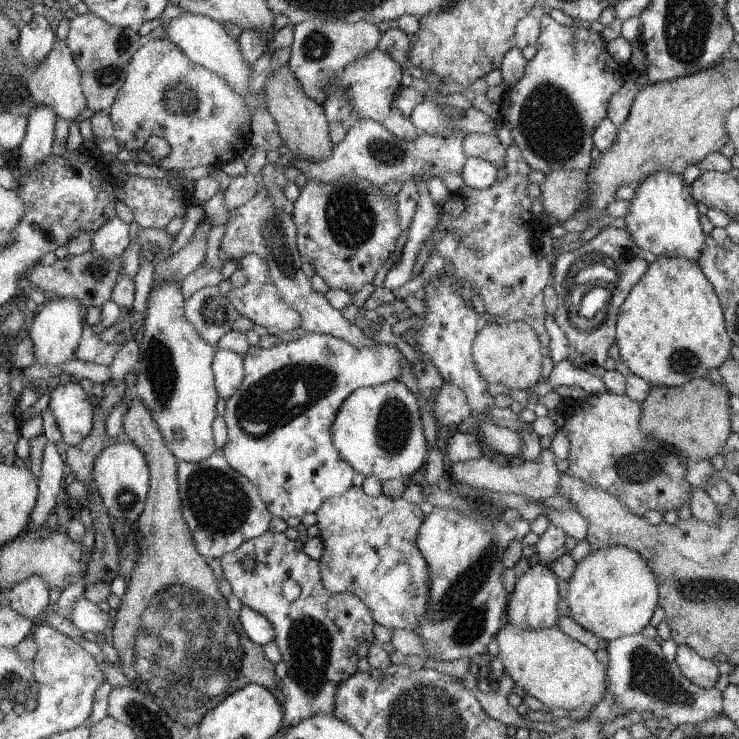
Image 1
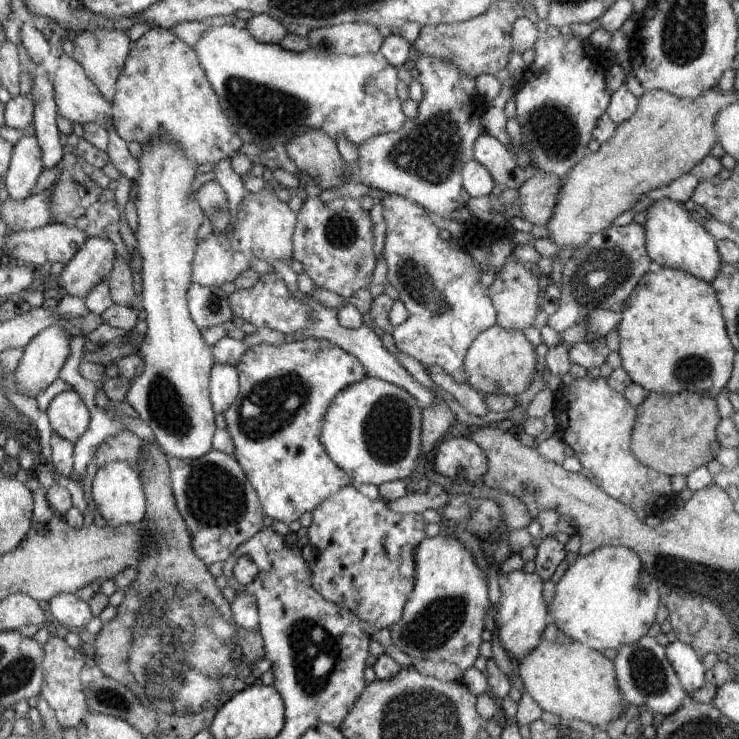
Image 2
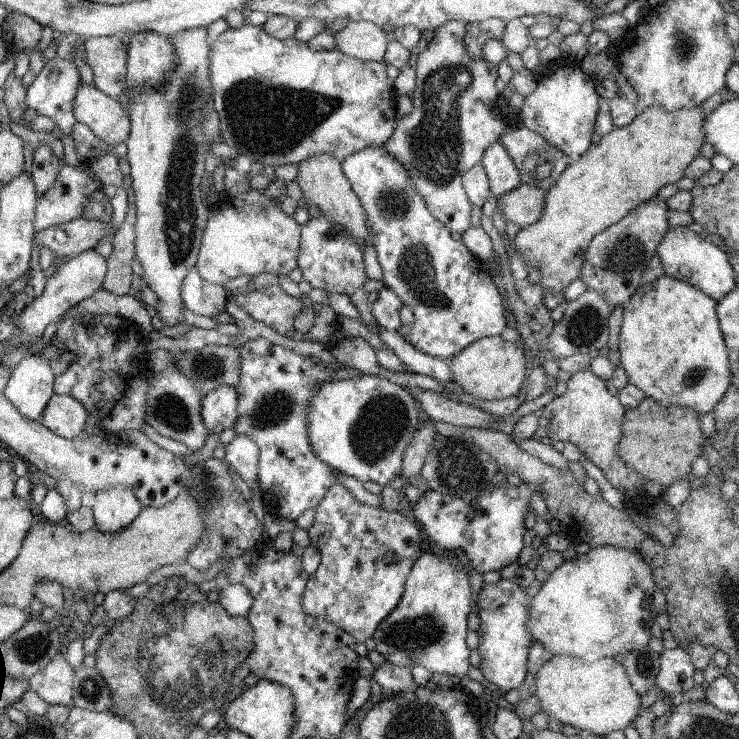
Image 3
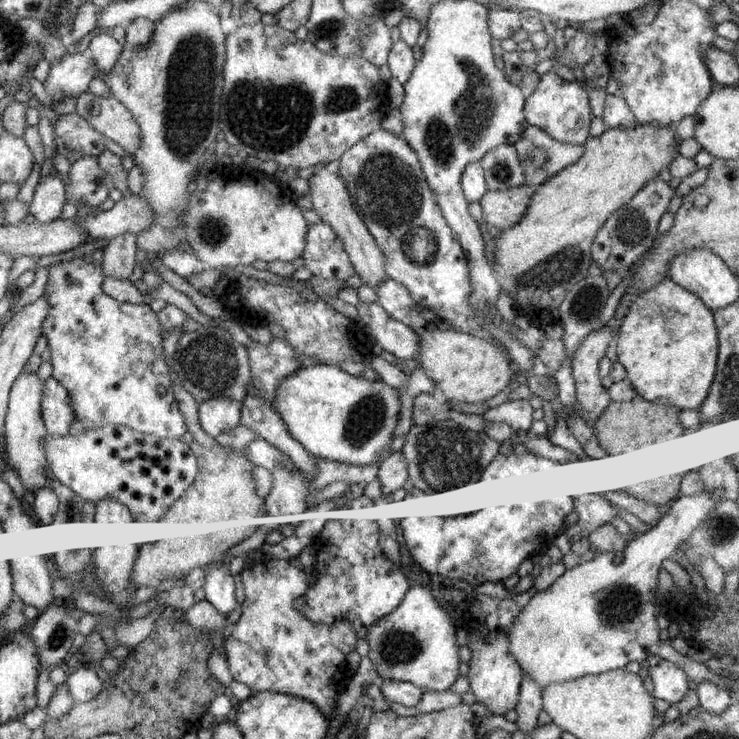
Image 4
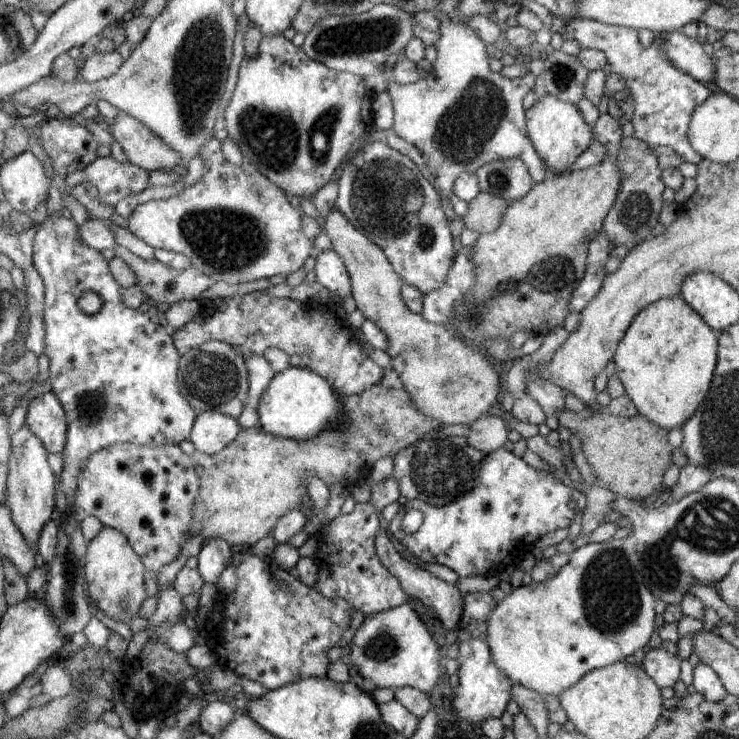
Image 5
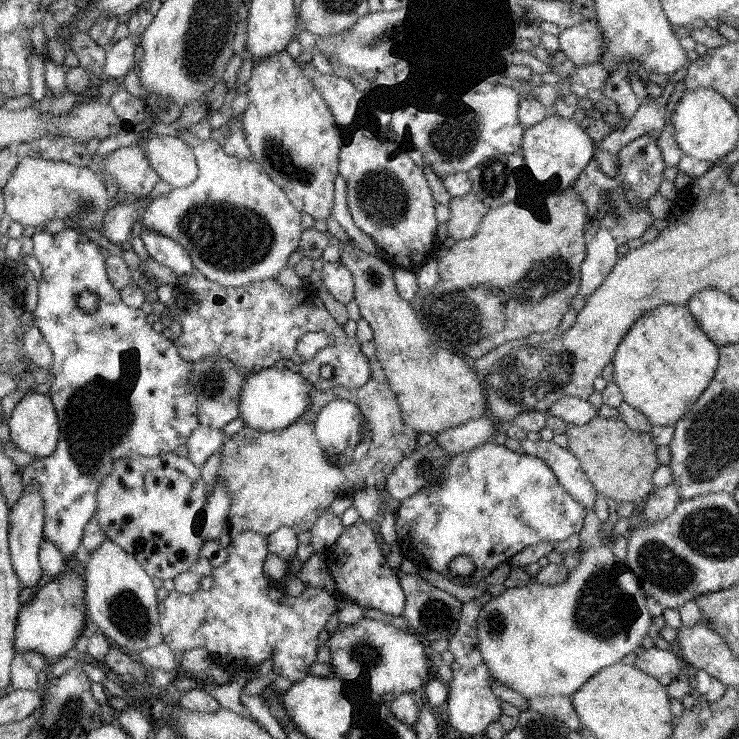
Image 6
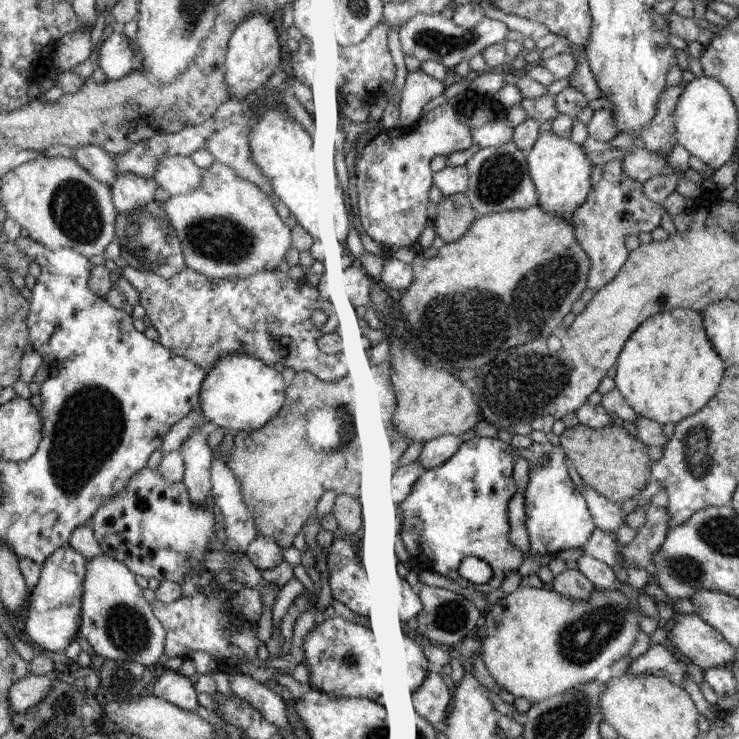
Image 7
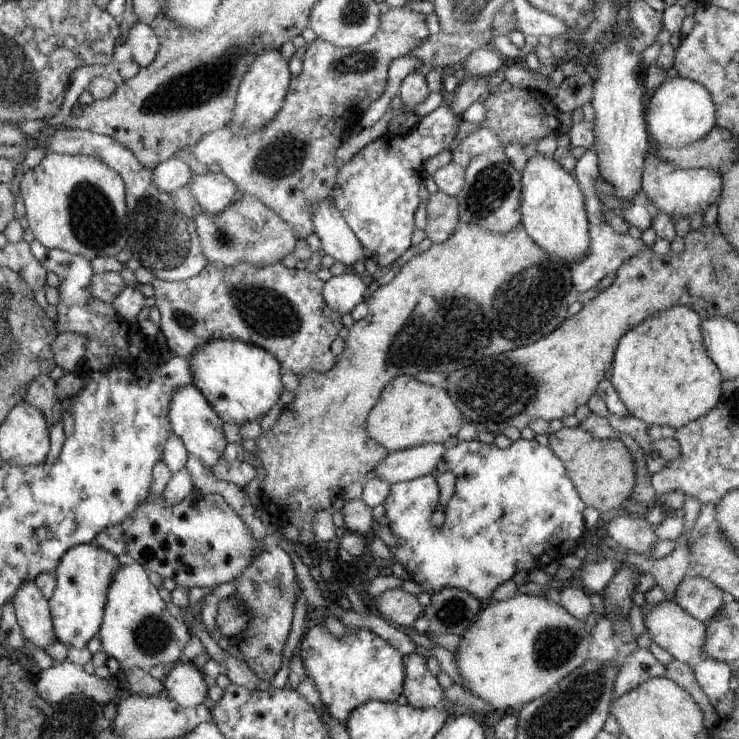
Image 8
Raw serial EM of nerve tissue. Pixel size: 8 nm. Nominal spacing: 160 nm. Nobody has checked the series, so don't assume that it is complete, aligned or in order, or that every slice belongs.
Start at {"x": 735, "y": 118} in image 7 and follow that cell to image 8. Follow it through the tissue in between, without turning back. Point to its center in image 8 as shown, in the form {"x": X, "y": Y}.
{"x": 680, "y": 113}

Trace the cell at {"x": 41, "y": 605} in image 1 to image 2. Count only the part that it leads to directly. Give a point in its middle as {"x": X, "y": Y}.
{"x": 18, "y": 611}

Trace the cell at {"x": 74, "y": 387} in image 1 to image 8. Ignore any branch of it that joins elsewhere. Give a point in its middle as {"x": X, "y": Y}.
{"x": 24, "y": 440}

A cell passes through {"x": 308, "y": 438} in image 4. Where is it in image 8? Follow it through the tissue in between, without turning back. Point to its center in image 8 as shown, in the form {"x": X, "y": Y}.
{"x": 241, "y": 381}

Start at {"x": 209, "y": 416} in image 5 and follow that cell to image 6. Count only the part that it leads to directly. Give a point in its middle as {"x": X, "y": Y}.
{"x": 204, "y": 442}

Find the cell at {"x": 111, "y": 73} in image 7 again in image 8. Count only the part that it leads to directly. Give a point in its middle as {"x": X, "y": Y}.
{"x": 145, "y": 43}

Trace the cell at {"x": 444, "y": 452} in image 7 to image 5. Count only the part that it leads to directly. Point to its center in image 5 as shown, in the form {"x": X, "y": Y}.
{"x": 488, "y": 434}

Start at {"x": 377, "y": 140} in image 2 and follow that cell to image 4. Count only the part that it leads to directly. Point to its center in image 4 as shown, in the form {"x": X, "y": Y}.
{"x": 457, "y": 106}

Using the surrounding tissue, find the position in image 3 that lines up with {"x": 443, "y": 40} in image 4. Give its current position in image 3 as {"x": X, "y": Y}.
{"x": 445, "y": 50}

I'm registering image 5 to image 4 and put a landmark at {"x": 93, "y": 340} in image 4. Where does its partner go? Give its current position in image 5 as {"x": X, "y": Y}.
{"x": 95, "y": 350}

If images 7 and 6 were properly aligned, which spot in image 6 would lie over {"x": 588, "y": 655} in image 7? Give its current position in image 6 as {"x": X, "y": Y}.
{"x": 578, "y": 656}

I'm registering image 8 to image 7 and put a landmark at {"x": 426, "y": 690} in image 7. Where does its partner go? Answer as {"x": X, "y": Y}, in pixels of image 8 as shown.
{"x": 415, "y": 691}

